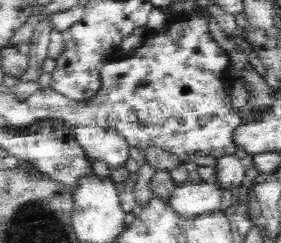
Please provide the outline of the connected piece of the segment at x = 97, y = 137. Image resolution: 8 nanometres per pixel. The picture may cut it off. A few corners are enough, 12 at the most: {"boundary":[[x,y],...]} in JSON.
{"boundary":[[114,129],[73,131],[88,157],[125,167],[130,145]]}

